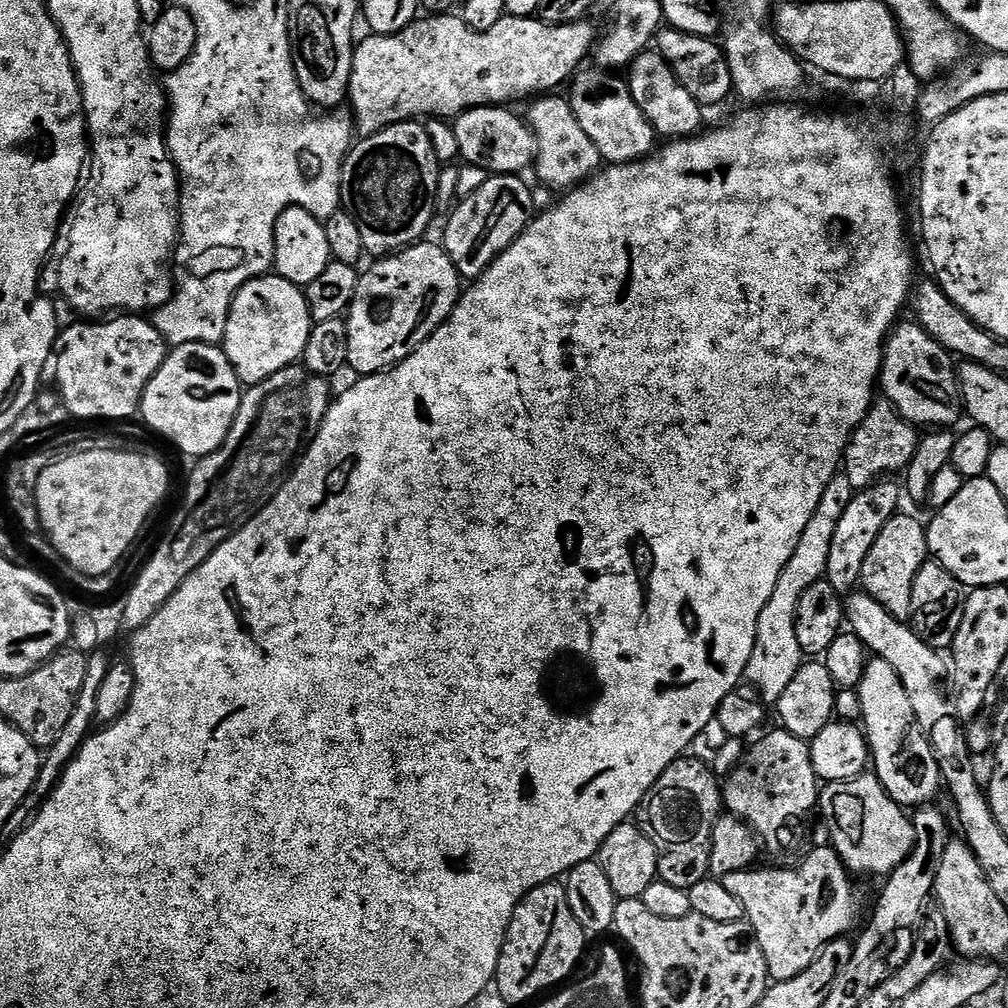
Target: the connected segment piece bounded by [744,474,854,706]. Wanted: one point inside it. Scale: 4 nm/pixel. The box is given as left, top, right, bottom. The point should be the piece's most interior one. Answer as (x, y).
(777, 657)

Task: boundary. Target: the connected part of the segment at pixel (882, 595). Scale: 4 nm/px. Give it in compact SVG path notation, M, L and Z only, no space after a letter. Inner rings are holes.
M897 514L882 526L882 534L878 534L870 554L866 554L866 563L862 565L860 588L874 602L882 602L894 618L908 622L912 618L910 598L914 594L914 578L918 570L929 559L928 533L925 525L919 524L912 516Z

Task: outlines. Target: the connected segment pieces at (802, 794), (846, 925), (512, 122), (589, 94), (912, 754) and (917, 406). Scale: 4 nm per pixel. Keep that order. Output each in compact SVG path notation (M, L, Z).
M777 730L766 733L753 748L749 747L740 757L739 764L727 773L722 784L722 804L731 815L745 820L756 831L761 845L767 851L769 848L772 852L788 852L803 838L804 823L812 811L817 811L821 791L821 785L814 774L814 762L810 762L809 741Z
M831 846L814 849L797 868L759 868L735 872L723 877L723 882L726 890L730 890L730 894L742 902L746 923L754 930L758 946L762 946L769 977L776 982L789 980L805 972L831 940L847 937L848 931L855 926L856 892L852 889L853 877Z
M489 106L487 108L472 108L469 112L462 112L455 117L454 127L458 134L458 150L460 160L464 164L482 166L490 174L510 176L523 173L523 168L531 169L536 158L536 146L532 138L532 133L525 121L520 120L512 113L513 109L508 106Z
M604 70L595 71L581 71L571 81L570 103L574 118L578 118L582 130L586 130L590 142L598 146L601 157L608 164L628 164L631 160L644 159L658 144L652 123L644 117L642 110L638 110L638 102L634 102L630 94L627 79L620 77L619 80L616 77L619 75L609 74Z
M869 659L864 666L858 694L870 764L875 776L882 782L884 793L908 810L931 805L935 801L932 799L942 792L940 767L928 736L914 714L914 706L910 706L906 686L902 686L902 678L894 674L894 666L885 660Z
M900 322L893 327L884 342L884 365L880 368L879 387L884 387L883 399L889 400L911 424L928 430L944 430L962 420L962 397L958 379L958 364L953 353L945 350L921 324Z

